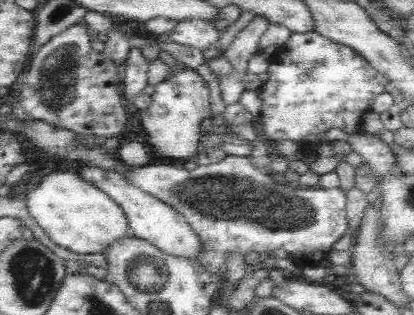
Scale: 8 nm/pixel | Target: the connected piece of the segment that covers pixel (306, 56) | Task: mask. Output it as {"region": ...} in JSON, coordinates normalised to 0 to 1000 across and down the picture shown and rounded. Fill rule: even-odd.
{"region":[[[758,98],[746,105],[705,105],[691,137],[669,159],[667,187],[650,194],[645,232],[647,251],[635,251],[626,305],[633,311],[628,333],[628,378],[635,422],[657,454],[667,448],[715,448],[729,473],[749,483],[790,448],[778,429],[792,410],[826,410],[836,429],[855,432],[877,410],[879,359],[894,359],[901,314],[928,292],[935,251],[915,235],[872,175],[850,152],[821,137],[802,133],[768,111]]]}

